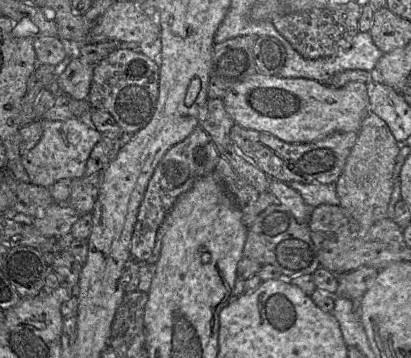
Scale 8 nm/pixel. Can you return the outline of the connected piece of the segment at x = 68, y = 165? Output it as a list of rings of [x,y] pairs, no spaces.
[[[77,118],[65,121],[43,120],[42,127],[43,134],[39,142],[21,155],[21,163],[29,176],[29,183],[51,187],[61,180],[82,178],[90,153],[101,140],[102,134],[89,123]]]

